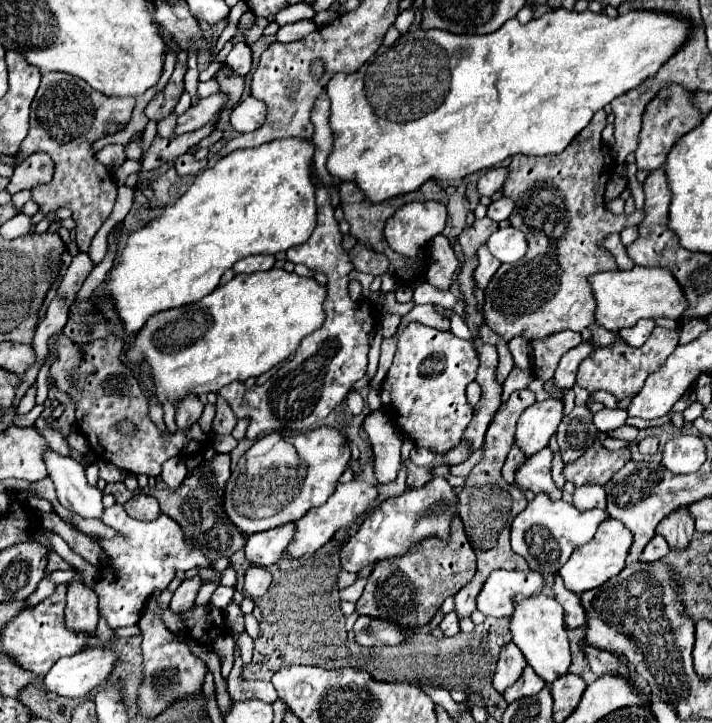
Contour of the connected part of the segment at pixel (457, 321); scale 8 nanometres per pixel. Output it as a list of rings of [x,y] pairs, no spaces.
[[[455,313],[455,317],[450,319],[450,327],[451,333],[453,333],[453,335],[457,335],[457,337],[461,337],[461,339],[469,341],[469,343],[475,343],[475,341],[471,339],[471,331],[469,331],[467,323],[465,323],[465,321],[463,321],[458,314]]]

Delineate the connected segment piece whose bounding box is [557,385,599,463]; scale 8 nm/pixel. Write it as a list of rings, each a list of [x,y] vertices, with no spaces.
[[[577,385],[573,387],[573,391],[575,407],[567,417],[563,417],[557,429],[557,443],[565,463],[573,463],[573,459],[579,459],[583,451],[597,441],[599,435],[597,427],[593,425],[593,413],[587,407],[589,393]]]

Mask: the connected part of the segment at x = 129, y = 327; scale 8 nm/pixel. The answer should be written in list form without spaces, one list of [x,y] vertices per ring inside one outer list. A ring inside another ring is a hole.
[[[301,137],[277,139],[253,149],[237,149],[217,161],[215,167],[197,175],[195,183],[163,215],[147,227],[129,235],[119,263],[111,269],[107,289],[115,301],[127,333],[139,331],[155,311],[183,307],[209,295],[227,269],[239,259],[257,253],[279,253],[305,243],[315,229],[315,185],[313,185],[313,141]]]

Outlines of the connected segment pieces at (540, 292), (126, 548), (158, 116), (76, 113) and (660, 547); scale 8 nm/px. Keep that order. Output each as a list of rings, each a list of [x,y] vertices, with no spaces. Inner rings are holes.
[[[599,111],[591,123],[565,147],[563,153],[545,157],[515,155],[509,165],[511,173],[503,187],[505,195],[515,201],[515,211],[509,221],[513,227],[523,229],[529,249],[521,261],[501,265],[491,283],[485,287],[485,323],[505,341],[511,341],[515,335],[525,335],[529,341],[533,341],[563,329],[583,331],[589,325],[595,325],[595,299],[589,275],[599,271],[617,271],[617,263],[611,253],[604,249],[603,241],[615,231],[638,226],[644,219],[643,210],[636,210],[630,215],[615,215],[605,209],[605,188],[615,163],[609,147],[601,141],[601,131],[605,125],[607,115],[605,111]]]
[[[115,503],[113,507],[105,509],[103,523],[121,533],[121,537],[101,541],[109,557],[109,565],[113,569],[115,581],[107,581],[107,573],[105,573],[99,579],[99,583],[95,583],[93,587],[95,593],[99,595],[99,611],[107,619],[111,629],[137,625],[149,595],[155,589],[163,591],[171,583],[177,569],[187,571],[193,567],[211,567],[221,573],[231,565],[229,557],[219,557],[211,563],[211,559],[205,557],[203,545],[185,537],[185,531],[177,525],[177,521],[169,519],[169,515],[163,515],[163,513],[155,521],[137,521],[127,515],[121,503]]]
[[[181,51],[179,57],[177,57],[175,71],[173,71],[167,87],[165,87],[157,97],[153,97],[153,99],[149,101],[149,105],[145,107],[147,119],[159,123],[161,119],[165,119],[165,117],[169,117],[169,115],[173,113],[173,109],[175,109],[181,93],[185,91],[185,83],[183,83],[185,73],[187,73],[187,53]]]
[[[43,73],[39,91],[33,99],[29,133],[19,147],[19,153],[47,153],[55,163],[55,175],[49,183],[35,185],[31,189],[31,199],[45,215],[55,213],[59,207],[67,207],[71,211],[77,231],[75,243],[81,251],[89,251],[93,235],[111,215],[117,199],[115,177],[103,163],[97,161],[93,143],[107,135],[107,125],[129,123],[133,107],[135,99],[109,99],[89,87],[83,79],[75,79],[67,73]]]
[[[655,535],[655,537],[649,541],[649,545],[643,549],[641,561],[657,561],[657,559],[663,559],[667,553],[669,553],[667,541],[665,541],[661,535]]]

